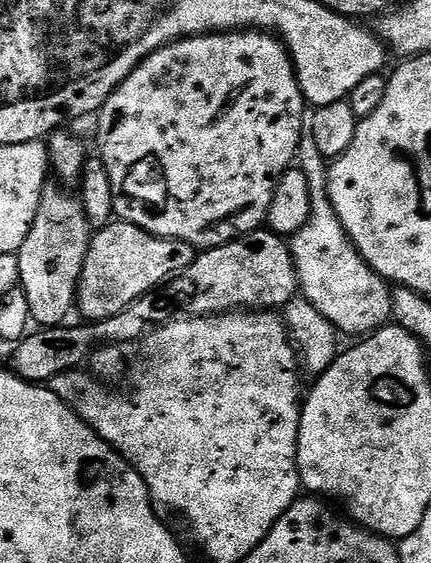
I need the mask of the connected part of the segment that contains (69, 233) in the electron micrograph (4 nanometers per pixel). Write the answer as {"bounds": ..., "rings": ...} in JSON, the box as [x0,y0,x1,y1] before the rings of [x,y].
{"bounds":[17,186,93,328],"rings":[[[54,186],[44,188],[29,238],[25,238],[17,253],[20,264],[18,287],[28,299],[30,319],[43,328],[62,325],[66,321],[63,319],[76,307],[79,279],[93,235],[82,203],[72,196],[66,196]]]}

